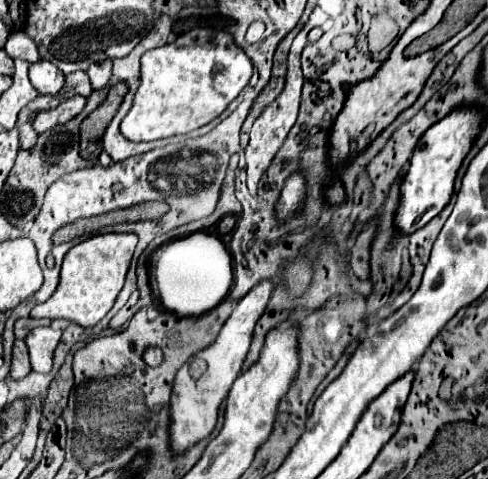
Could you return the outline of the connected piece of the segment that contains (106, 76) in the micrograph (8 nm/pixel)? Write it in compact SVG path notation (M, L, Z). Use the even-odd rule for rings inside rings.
M101 61L101 63L95 63L95 65L89 67L87 75L89 75L89 79L91 79L93 89L103 89L105 85L109 85L111 67L113 67L113 61Z

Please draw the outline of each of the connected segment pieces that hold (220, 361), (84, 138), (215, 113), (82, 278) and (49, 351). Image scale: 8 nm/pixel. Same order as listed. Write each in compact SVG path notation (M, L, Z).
M265 279L257 283L247 295L243 295L237 301L231 317L221 327L221 333L215 339L215 343L211 343L207 349L195 355L201 361L207 361L207 369L199 377L193 377L189 367L181 367L181 371L177 373L175 383L173 383L173 395L171 395L171 445L175 453L183 453L183 449L189 449L191 445L195 445L195 441L207 437L213 431L215 421L217 421L217 409L227 399L233 381L241 373L243 361L251 347L253 329L259 317L263 315L271 295L273 295L271 281Z
M125 83L111 87L105 103L99 105L99 109L95 109L83 121L81 125L81 157L83 159L97 159L99 153L103 151L103 133L107 125L111 123L111 119L115 117L115 113L119 111L119 105L123 97L127 95L127 91L129 89Z
M195 27L177 41L151 49L141 57L141 85L121 133L131 141L155 141L183 135L217 119L245 89L253 63L227 31Z
M105 233L93 235L75 247L69 249L61 267L61 281L57 291L41 305L31 309L31 317L41 319L67 319L81 327L91 327L99 319L103 319L113 307L119 291L123 289L123 281L137 245L135 233Z
M37 327L27 335L27 347L31 355L31 367L39 373L51 373L53 369L53 353L61 341L61 329Z

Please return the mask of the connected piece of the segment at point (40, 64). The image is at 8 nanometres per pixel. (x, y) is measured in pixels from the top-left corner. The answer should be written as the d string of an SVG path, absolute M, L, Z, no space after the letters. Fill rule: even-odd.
M41 59L29 67L29 79L41 95L57 95L63 87L65 75L57 65Z

